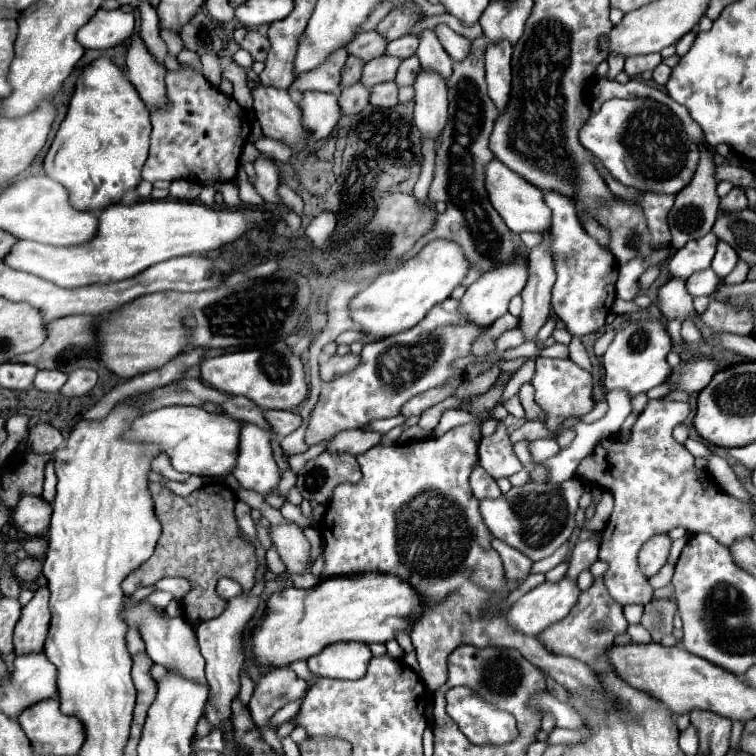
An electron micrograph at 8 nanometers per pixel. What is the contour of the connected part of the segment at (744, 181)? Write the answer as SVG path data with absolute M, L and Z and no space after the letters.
M732 164L716 168L716 182L722 182L722 180L730 182L732 186L754 186L752 172L748 172L742 166L732 166Z

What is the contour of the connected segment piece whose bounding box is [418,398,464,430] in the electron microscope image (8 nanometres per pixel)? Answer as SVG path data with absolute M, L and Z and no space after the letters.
M448 398L448 400L444 400L444 402L440 402L440 404L436 404L436 406L428 408L428 410L426 410L426 412L420 416L418 426L422 426L424 430L434 430L434 428L438 426L438 422L440 422L442 412L444 412L444 410L448 410L448 408L458 408L462 402L464 402L464 400Z

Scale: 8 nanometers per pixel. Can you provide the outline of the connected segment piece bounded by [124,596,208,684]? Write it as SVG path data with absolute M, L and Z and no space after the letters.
M126 596L124 618L126 618L128 626L136 624L140 628L144 642L146 642L146 652L156 664L162 664L162 666L178 672L180 676L184 676L188 680L208 684L206 676L204 676L204 656L200 654L196 632L184 622L184 618L170 618L166 614L160 614L156 608L140 604L140 602L132 600L130 596Z

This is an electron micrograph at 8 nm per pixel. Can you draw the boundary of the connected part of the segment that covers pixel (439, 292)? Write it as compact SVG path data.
M434 240L414 258L406 260L392 272L384 272L366 290L356 294L348 304L350 318L364 334L370 334L376 340L406 332L414 328L436 304L450 298L452 290L462 284L468 266L470 264L458 244L448 240Z

